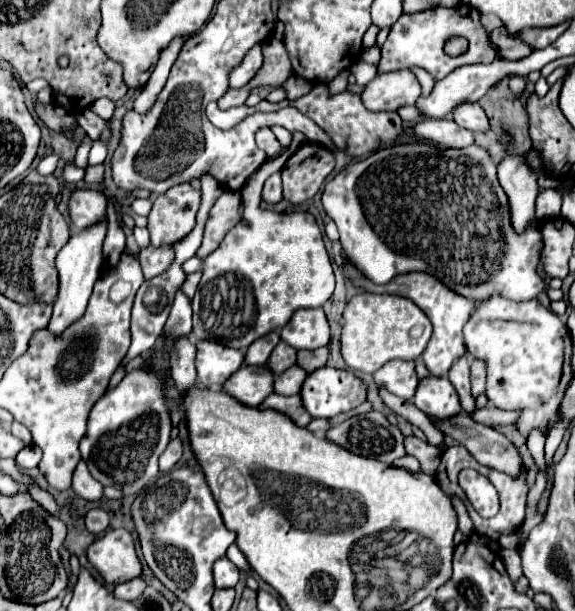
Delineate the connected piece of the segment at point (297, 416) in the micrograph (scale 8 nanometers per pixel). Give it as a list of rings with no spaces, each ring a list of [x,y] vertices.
[[[270,394],[270,396],[260,404],[260,408],[274,408],[274,410],[290,416],[298,426],[308,426],[308,424],[314,420],[314,418],[310,418],[310,414],[306,414],[300,396]]]

